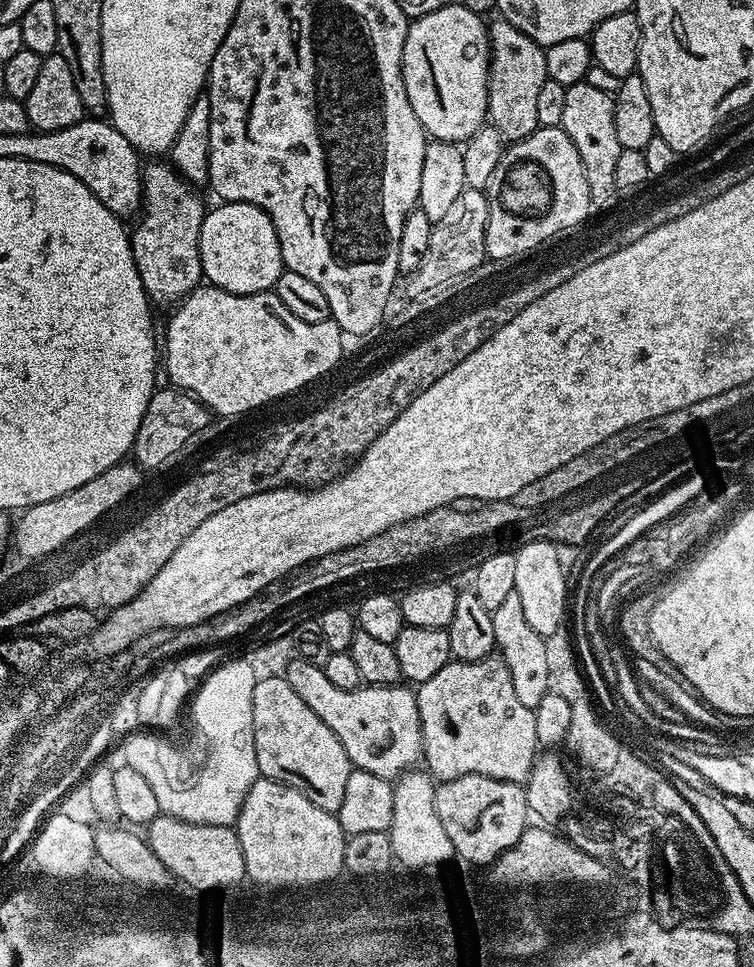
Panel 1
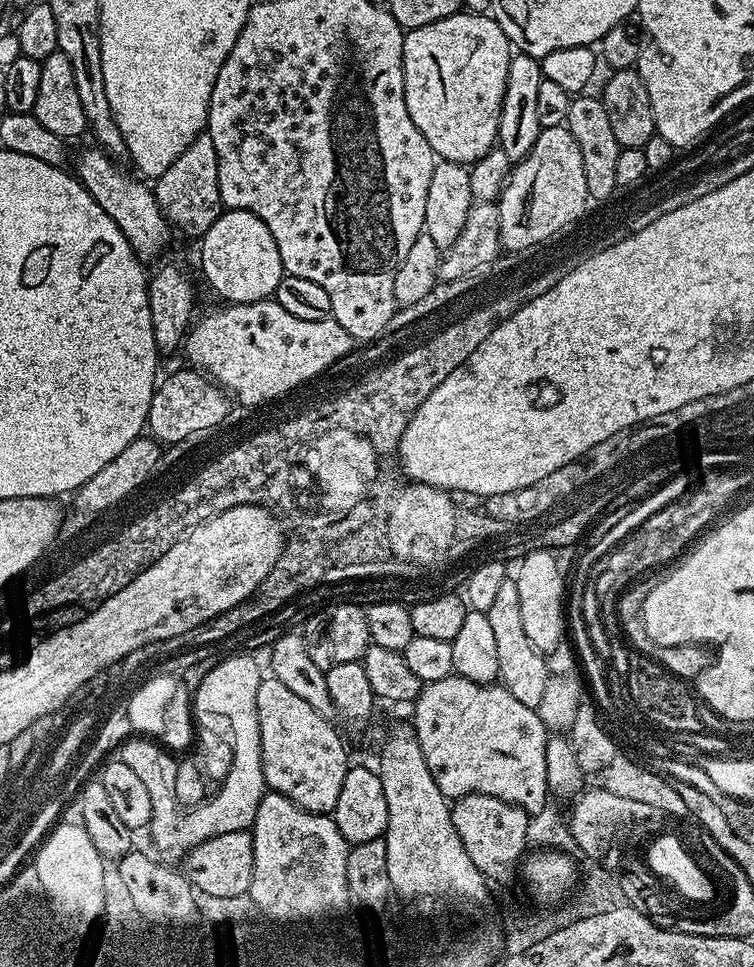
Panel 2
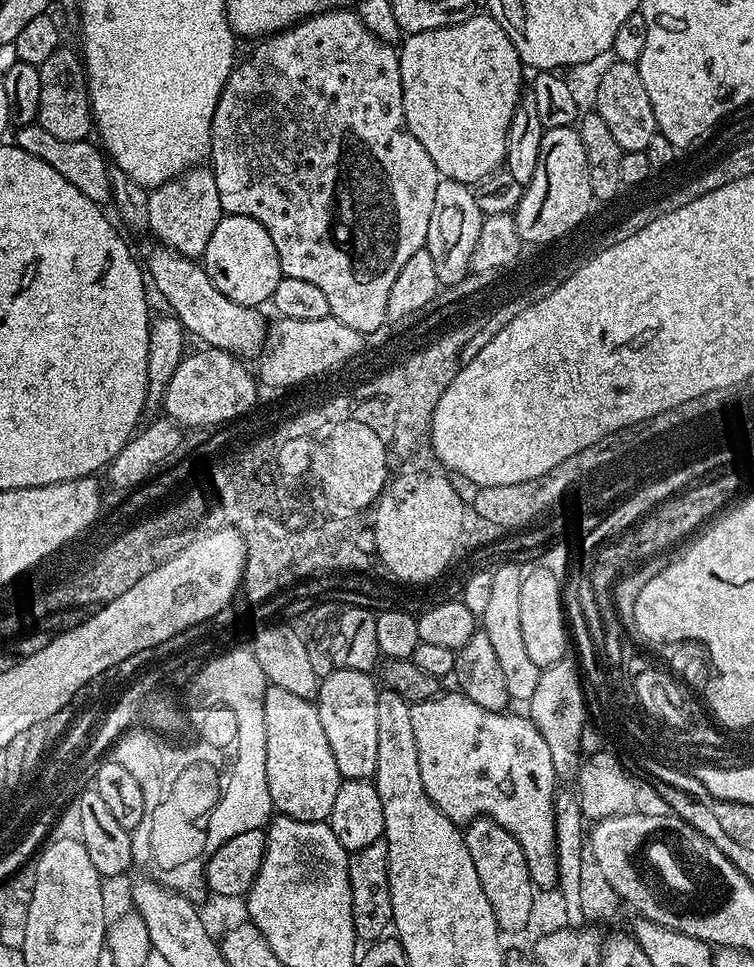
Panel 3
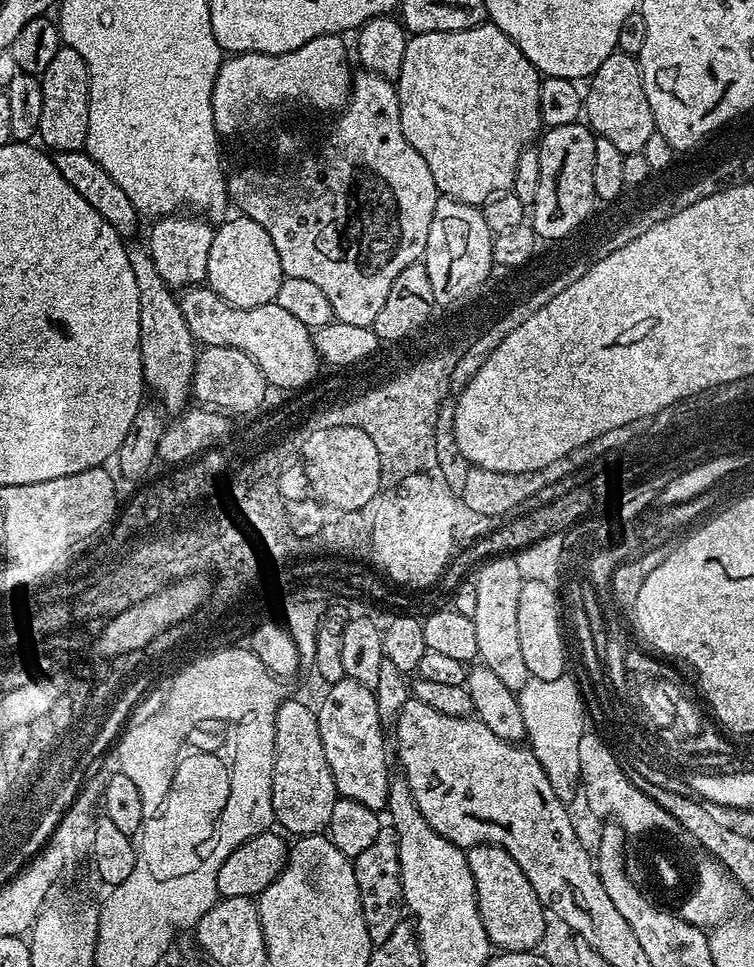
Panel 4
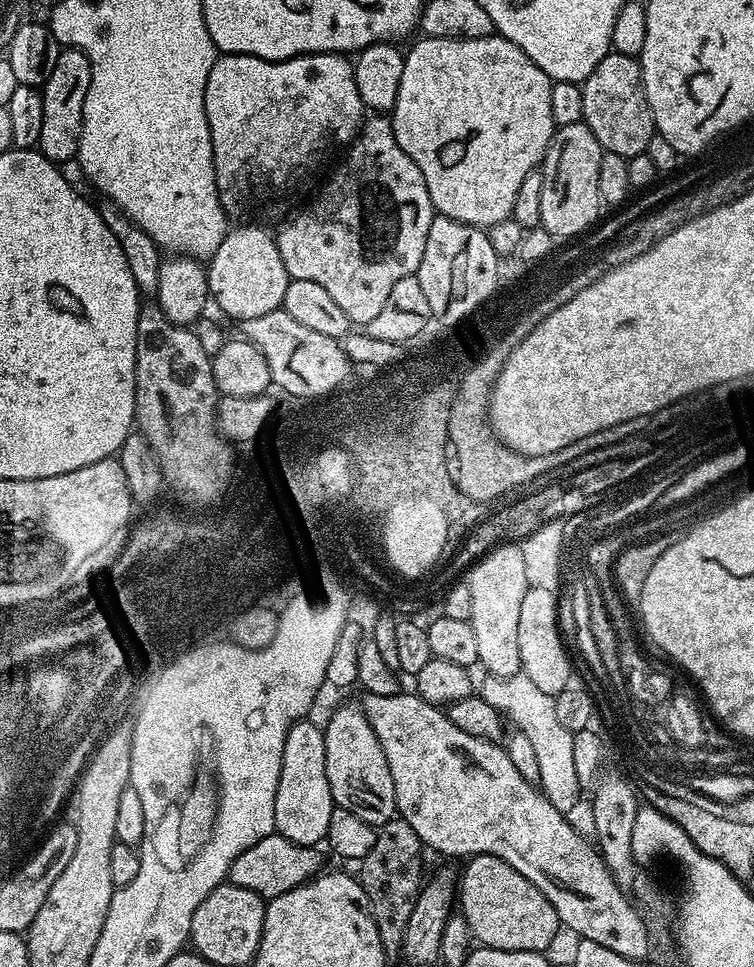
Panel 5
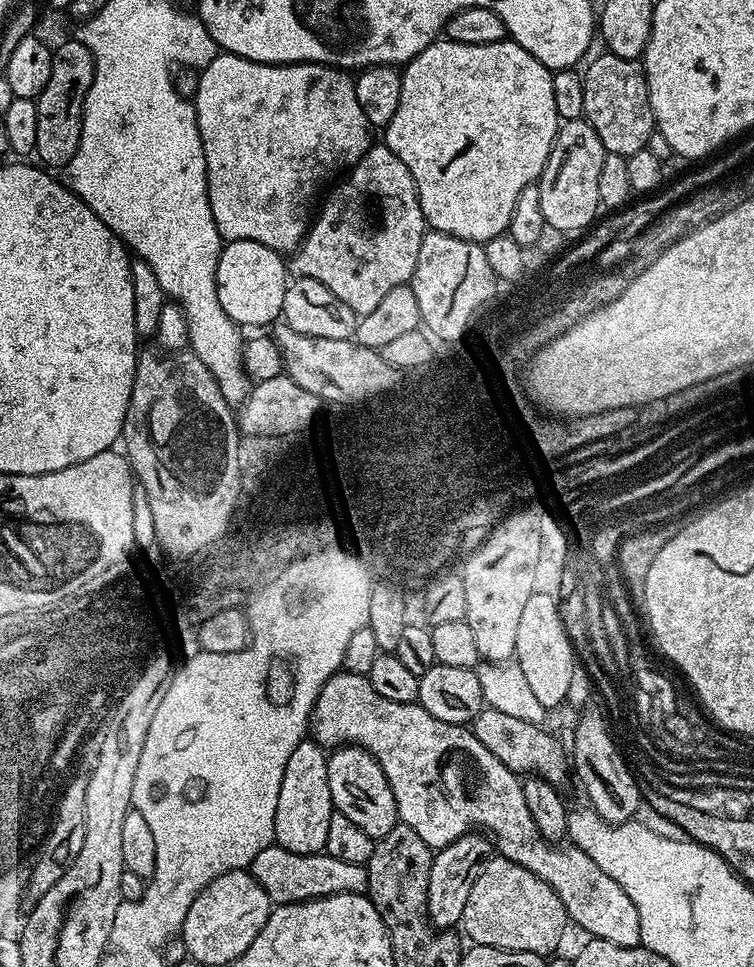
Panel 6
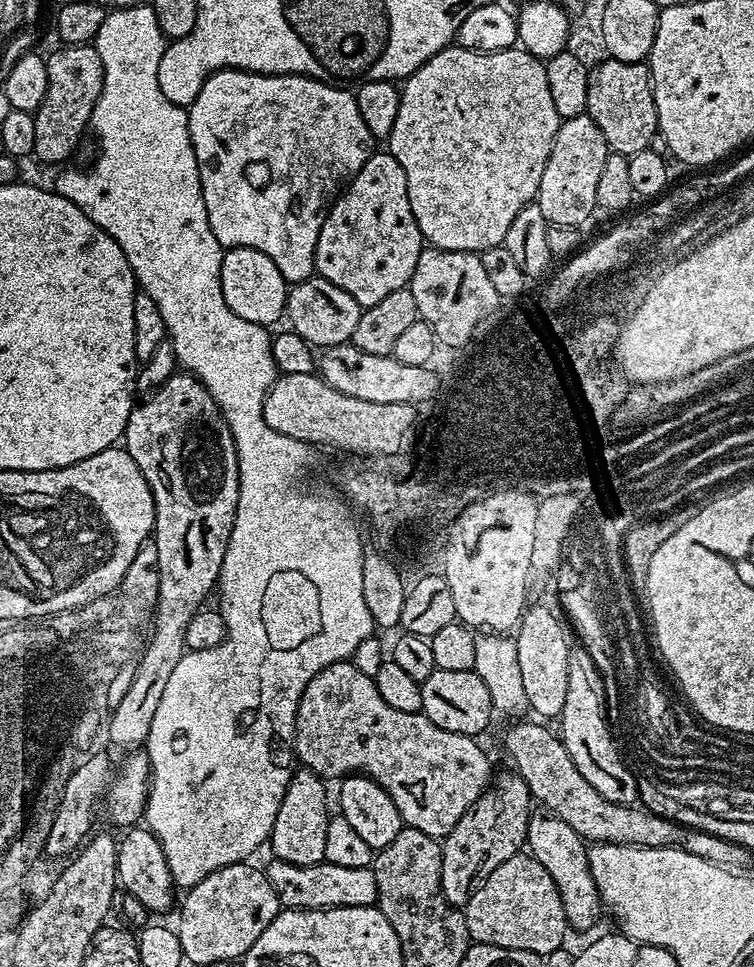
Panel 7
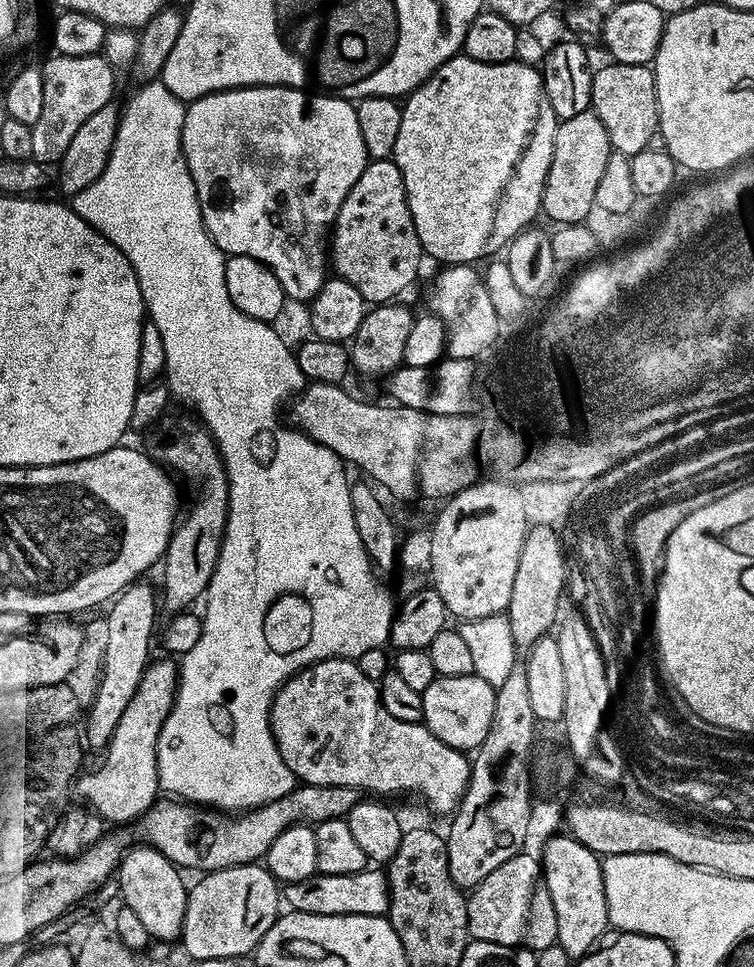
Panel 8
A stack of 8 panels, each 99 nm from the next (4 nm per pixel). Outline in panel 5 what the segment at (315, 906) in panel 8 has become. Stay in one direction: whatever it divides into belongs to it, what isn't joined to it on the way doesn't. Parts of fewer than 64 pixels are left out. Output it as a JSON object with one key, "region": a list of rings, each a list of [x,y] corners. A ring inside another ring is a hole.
{"region":[[[279,834],[267,836],[234,858],[228,871],[227,883],[242,886],[242,890],[254,890],[254,894],[265,898],[286,894],[286,890],[294,890],[298,885],[305,884],[325,867],[320,850],[316,846],[295,844]]]}

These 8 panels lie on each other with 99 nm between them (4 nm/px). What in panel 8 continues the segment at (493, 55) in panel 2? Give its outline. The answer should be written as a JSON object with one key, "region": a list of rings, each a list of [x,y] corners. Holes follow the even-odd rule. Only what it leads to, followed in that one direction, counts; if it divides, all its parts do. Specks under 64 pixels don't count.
{"region":[[[457,54],[447,60],[441,68],[424,84],[419,84],[413,92],[408,93],[403,101],[400,113],[402,114],[402,127],[398,130],[398,142],[394,142],[391,159],[395,160],[398,170],[404,179],[406,198],[410,206],[410,214],[414,218],[414,230],[420,239],[420,246],[425,257],[433,256],[441,260],[441,265],[470,264],[475,265],[485,258],[492,258],[499,250],[507,249],[515,236],[522,229],[529,227],[537,215],[541,215],[542,194],[546,174],[550,170],[550,162],[554,154],[554,138],[558,123],[554,110],[550,106],[550,98],[546,98],[544,78],[539,67],[531,68],[528,64],[520,64],[519,59],[501,64],[478,62],[474,58]]]}

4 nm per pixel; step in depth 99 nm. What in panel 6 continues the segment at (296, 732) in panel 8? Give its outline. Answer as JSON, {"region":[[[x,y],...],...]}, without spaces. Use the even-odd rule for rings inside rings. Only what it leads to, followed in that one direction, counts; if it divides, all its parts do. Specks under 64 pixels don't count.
{"region":[[[338,671],[325,682],[312,707],[310,736],[321,748],[335,750],[341,746],[365,748],[382,766],[386,778],[390,782],[390,790],[394,790],[394,802],[399,823],[410,826],[422,842],[426,842],[434,850],[444,848],[450,842],[462,838],[467,832],[483,830],[490,837],[495,851],[510,862],[518,862],[518,866],[526,866],[538,878],[542,878],[562,898],[562,906],[566,906],[569,921],[576,924],[589,937],[605,939],[617,946],[638,947],[642,926],[638,926],[638,909],[630,902],[630,894],[605,874],[592,858],[586,858],[582,850],[569,846],[564,842],[548,840],[534,826],[534,818],[526,806],[524,786],[521,777],[512,772],[474,734],[463,724],[447,724],[434,714],[430,714],[419,702],[390,702],[390,698],[382,698],[374,686],[370,686],[367,676],[359,676],[353,672]]]}

